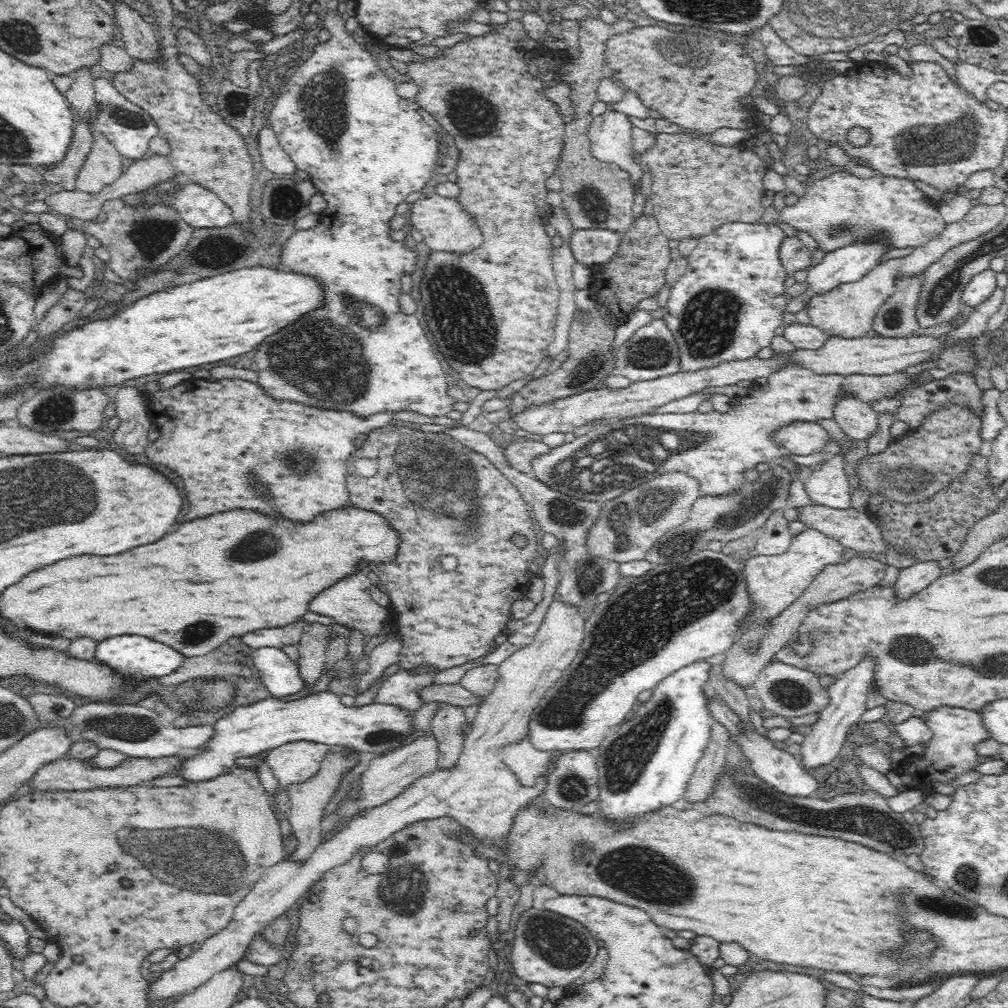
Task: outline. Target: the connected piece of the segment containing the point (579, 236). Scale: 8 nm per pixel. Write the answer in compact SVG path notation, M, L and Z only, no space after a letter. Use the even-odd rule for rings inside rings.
M577 228L568 244L576 262L590 267L609 262L621 246L621 237L616 231Z

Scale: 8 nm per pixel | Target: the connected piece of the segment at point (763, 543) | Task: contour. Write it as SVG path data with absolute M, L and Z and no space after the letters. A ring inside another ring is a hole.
M781 512L775 513L770 522L756 534L756 555L776 555L784 553L792 544L792 534L789 532L790 524Z

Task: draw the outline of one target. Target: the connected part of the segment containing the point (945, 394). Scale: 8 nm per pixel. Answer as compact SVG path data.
M958 373L945 380L936 379L933 382L924 384L920 387L912 390L911 395L907 395L903 400L896 403L893 411L895 418L905 422L910 428L919 427L923 420L926 420L926 416L931 412L947 408L948 405L962 405L964 409L972 411L972 413L983 414L982 396L983 390L981 390L971 374Z

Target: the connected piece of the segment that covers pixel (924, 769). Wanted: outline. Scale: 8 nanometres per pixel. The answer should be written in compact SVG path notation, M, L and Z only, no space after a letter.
M938 706L924 714L924 721L932 730L930 740L922 740L918 754L913 753L912 757L900 764L900 773L914 779L913 790L922 790L934 782L952 785L954 778L972 771L979 765L979 753L975 744L991 734L984 726L978 710L968 710L959 706Z

